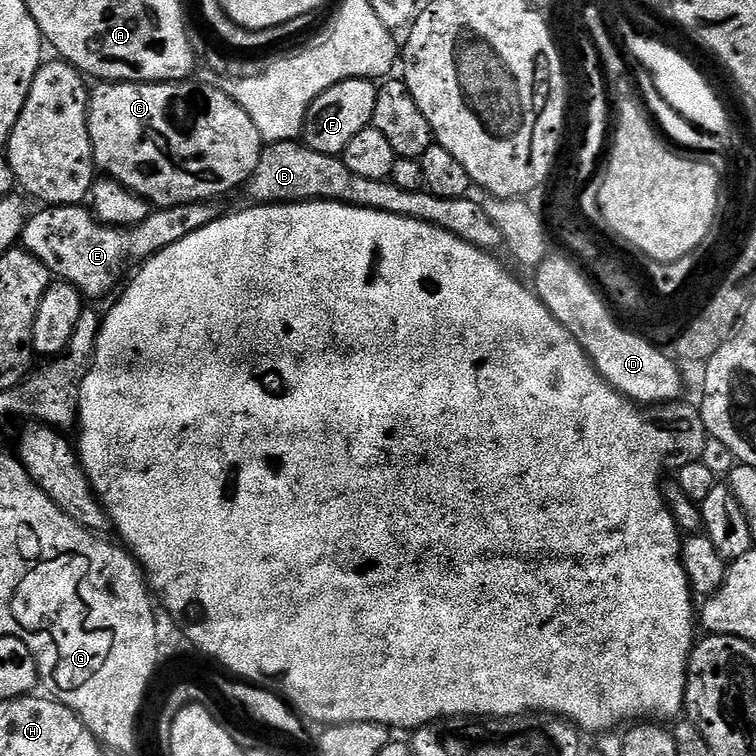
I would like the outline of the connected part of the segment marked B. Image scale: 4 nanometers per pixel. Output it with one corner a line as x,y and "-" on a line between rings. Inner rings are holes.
283,140
277,144
269,143
260,156
256,173
249,178
246,193
253,205
261,204
298,204
305,200
329,200
339,204
349,204
355,208
369,208
386,214
398,214
406,218
421,220
452,232
458,238
470,242
476,248
496,250
503,245
504,239
494,226
494,222
484,212
483,207
475,204
472,198
447,200
438,198
426,190
411,192
393,184
391,179
375,180
354,174
350,166
340,156
322,154
309,148
303,142

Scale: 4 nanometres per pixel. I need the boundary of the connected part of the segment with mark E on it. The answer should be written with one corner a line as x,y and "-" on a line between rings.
203,200
156,208
149,211
145,220
131,226
102,224
91,207
84,204
44,206
39,209
41,212
33,211
29,215
18,244
25,252
38,258
38,262
42,262
57,281
73,284
81,296
92,301
106,295
119,282
124,267
131,260
149,260
155,252
174,246
174,242
182,242
186,234
194,234
194,230
219,220
226,212
222,205
220,200

